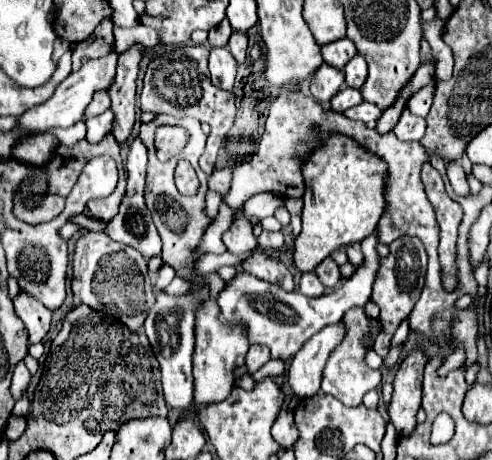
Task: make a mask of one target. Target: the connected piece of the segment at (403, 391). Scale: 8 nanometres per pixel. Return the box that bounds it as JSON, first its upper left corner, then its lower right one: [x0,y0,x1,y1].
[388,348,426,434]

